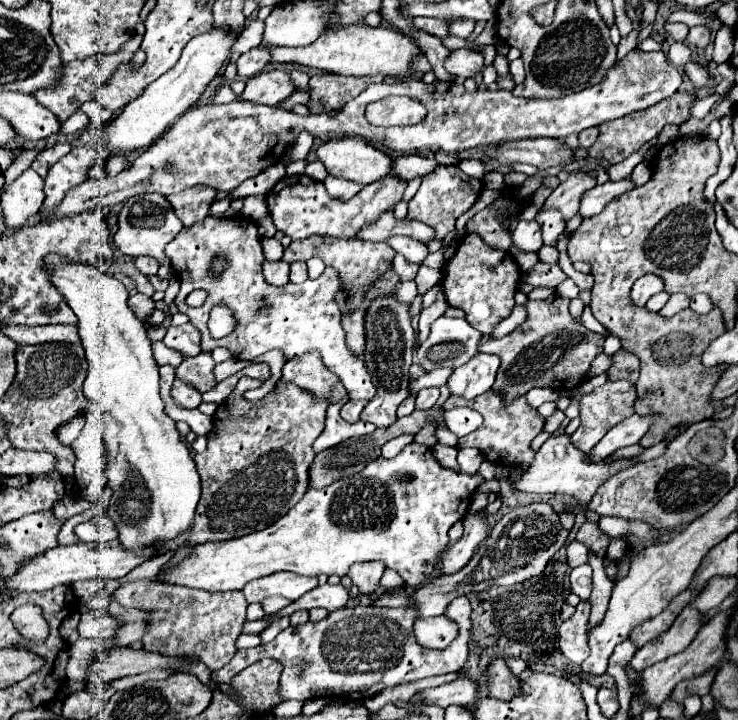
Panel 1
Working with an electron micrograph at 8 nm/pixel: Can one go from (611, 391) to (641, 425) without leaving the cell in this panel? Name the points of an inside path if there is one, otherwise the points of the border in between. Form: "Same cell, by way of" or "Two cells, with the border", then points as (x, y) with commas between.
Two cells, with the border (585, 453), (590, 453), (590, 450), (595, 448), (595, 445), (616, 424), (633, 416), (635, 413)

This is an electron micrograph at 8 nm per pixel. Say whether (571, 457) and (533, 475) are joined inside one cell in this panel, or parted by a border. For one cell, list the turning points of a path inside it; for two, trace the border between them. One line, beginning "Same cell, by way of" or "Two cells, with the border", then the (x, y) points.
Same cell, by way of (553, 467)

